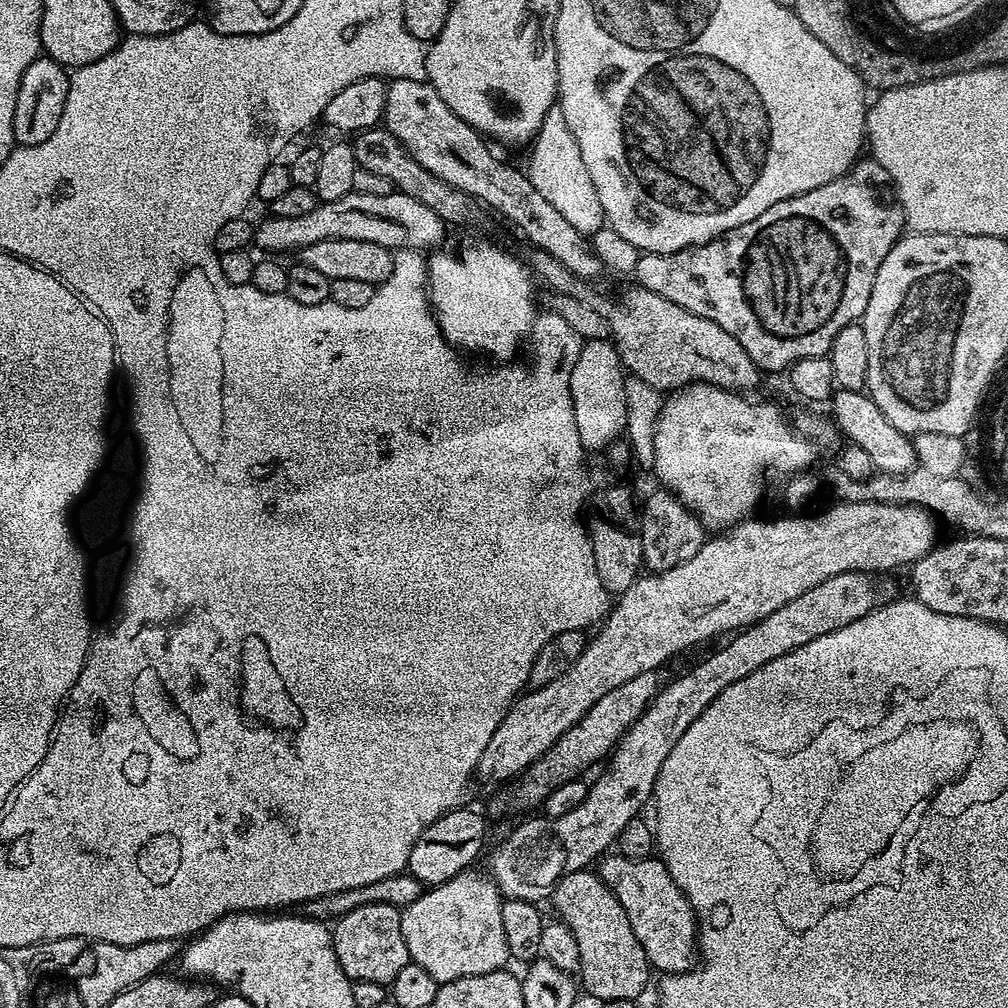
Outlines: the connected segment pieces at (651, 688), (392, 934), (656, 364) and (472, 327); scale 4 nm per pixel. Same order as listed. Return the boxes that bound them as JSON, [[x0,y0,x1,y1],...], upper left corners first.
[[493,671,662,812],[332,902,410,986],[606,286,762,394],[427,240,538,362]]

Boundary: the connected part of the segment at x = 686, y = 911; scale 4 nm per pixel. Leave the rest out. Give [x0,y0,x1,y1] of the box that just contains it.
[598,854,698,974]

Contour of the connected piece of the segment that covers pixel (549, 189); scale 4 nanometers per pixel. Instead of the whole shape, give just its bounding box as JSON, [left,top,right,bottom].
[526,106,605,236]

